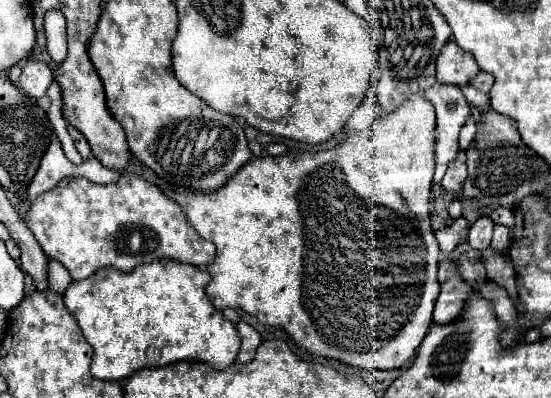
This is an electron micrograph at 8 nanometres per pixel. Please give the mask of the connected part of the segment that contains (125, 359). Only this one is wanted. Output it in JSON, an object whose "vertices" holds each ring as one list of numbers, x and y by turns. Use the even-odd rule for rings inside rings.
{"vertices":[[160,260,152,264,136,266,132,272,124,274,114,268,104,268,86,280,70,282,64,292,64,306,76,318,86,340,94,348,92,356,92,376,100,380,126,380,132,372,150,366,168,366,170,362,196,360,204,362,214,370,228,368,240,350,240,336,236,326,218,312,210,300,206,300,206,284,210,274,190,264,176,260]]}

